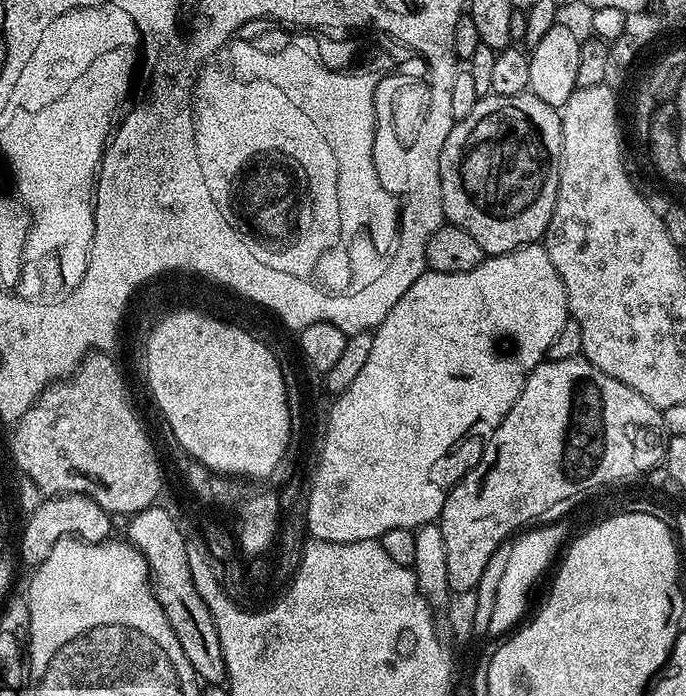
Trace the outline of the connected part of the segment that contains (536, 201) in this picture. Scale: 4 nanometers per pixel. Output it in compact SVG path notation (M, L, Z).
M531 94L522 96L481 96L477 100L474 110L466 114L466 118L455 121L446 138L446 142L440 151L440 181L442 182L442 206L444 207L444 219L449 224L458 226L482 246L482 250L488 256L506 256L516 248L524 248L528 244L537 243L543 237L544 231L552 217L552 211L556 205L556 191L560 181L560 155L562 154L562 126L560 125L560 112L551 108L542 98Z

